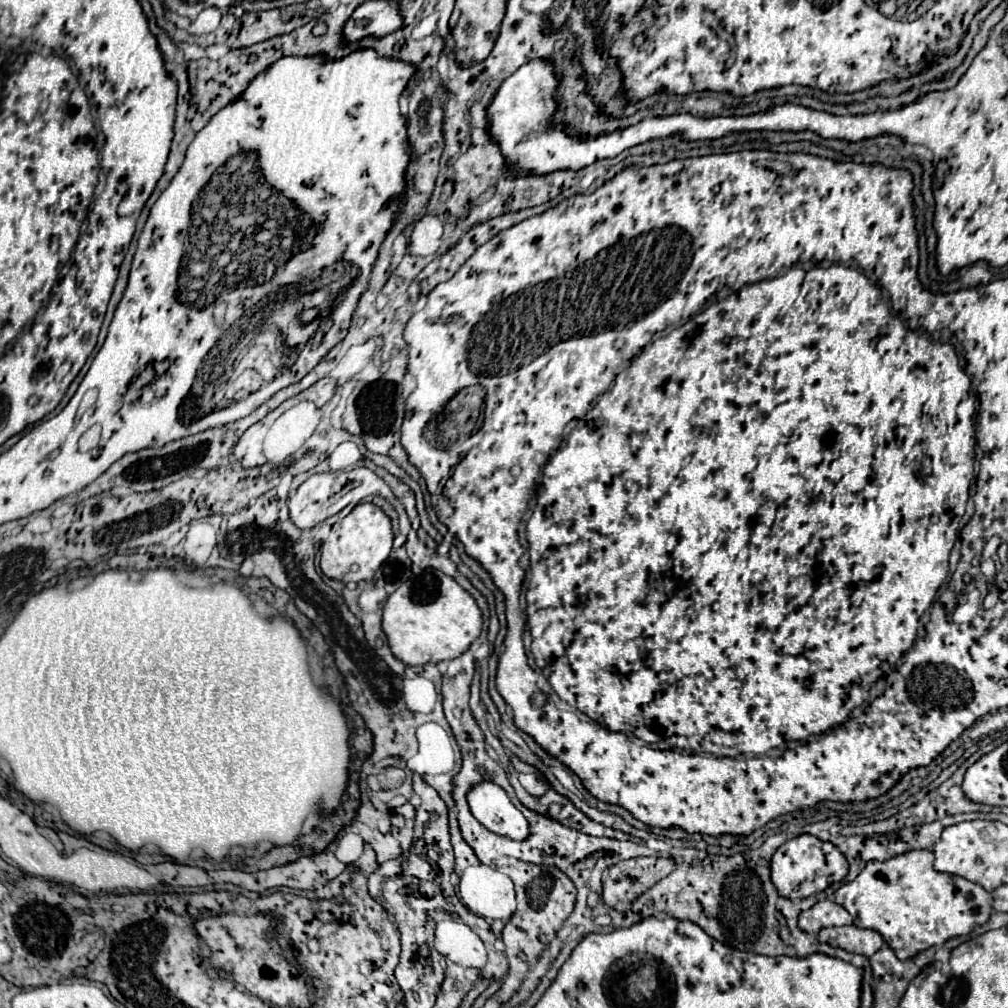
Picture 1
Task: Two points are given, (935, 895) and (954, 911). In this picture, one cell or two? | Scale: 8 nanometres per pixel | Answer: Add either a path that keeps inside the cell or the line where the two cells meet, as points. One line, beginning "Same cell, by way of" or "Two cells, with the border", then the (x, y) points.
Same cell, by way of (937, 907)

